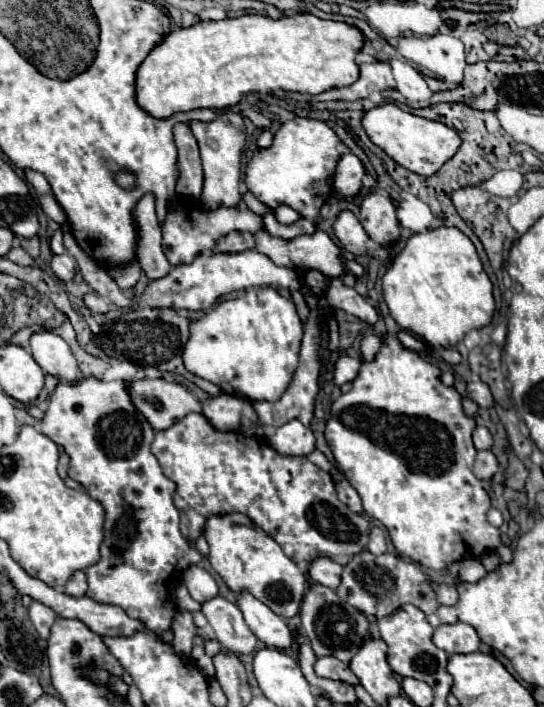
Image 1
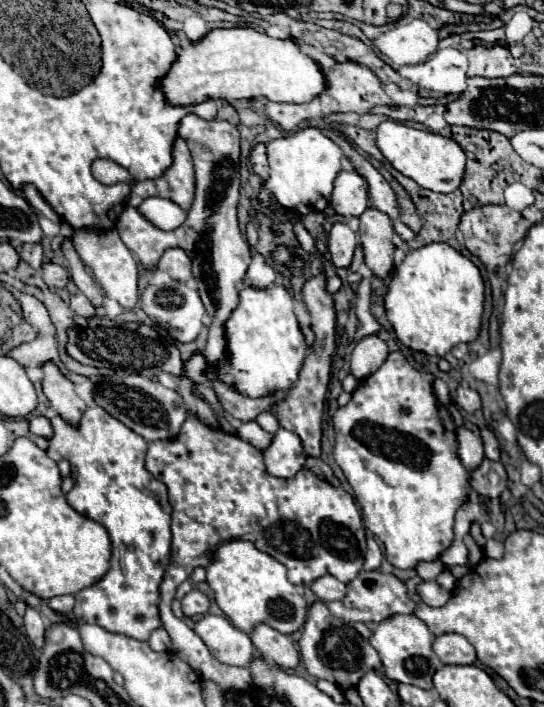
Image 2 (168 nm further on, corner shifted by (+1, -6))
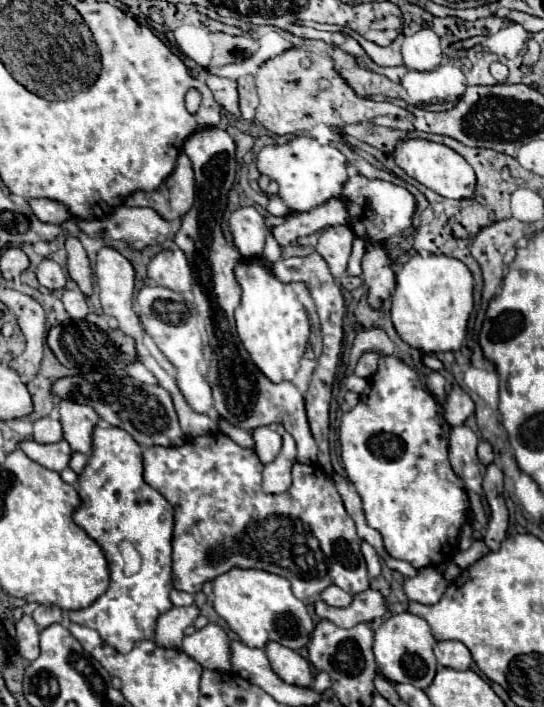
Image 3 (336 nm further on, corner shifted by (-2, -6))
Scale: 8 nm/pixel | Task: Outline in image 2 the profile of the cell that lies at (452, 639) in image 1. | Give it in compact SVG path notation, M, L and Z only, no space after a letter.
M443 634L433 642L433 652L443 664L475 664L475 648L461 634Z

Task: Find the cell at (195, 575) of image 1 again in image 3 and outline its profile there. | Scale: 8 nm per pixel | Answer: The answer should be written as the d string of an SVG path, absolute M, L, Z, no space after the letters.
M194 604L184 608L172 608L170 612L162 614L156 624L154 642L162 648L180 648L184 638L184 628L194 624L198 614L200 614L200 608Z

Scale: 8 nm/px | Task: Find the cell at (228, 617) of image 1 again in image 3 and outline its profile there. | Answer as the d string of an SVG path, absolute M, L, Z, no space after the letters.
M206 624L182 642L182 652L192 656L202 668L230 672L230 638L218 624Z

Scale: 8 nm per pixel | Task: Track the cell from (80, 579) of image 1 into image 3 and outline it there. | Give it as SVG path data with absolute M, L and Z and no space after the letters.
M40 604L40 606L34 610L32 618L36 620L36 624L38 624L40 628L46 628L46 626L50 626L50 624L54 624L54 622L62 622L64 610L58 608L58 606L42 606L42 604Z

